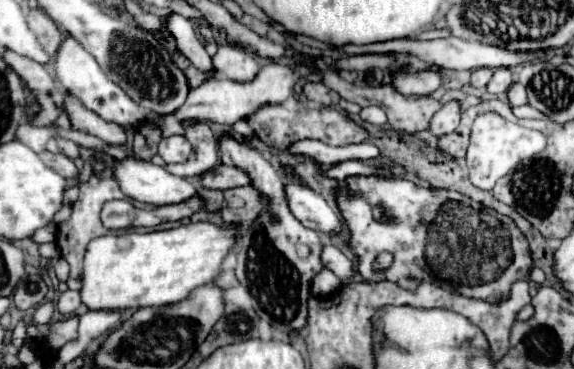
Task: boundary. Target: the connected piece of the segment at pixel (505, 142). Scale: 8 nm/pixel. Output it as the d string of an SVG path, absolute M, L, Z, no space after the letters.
M483 113L473 123L471 143L469 143L467 157L465 157L469 181L483 191L491 191L493 185L497 183L497 179L501 179L511 169L515 169L523 159L531 159L537 153L541 153L543 149L545 149L545 135L543 133L509 123L507 119L503 119L495 113Z

